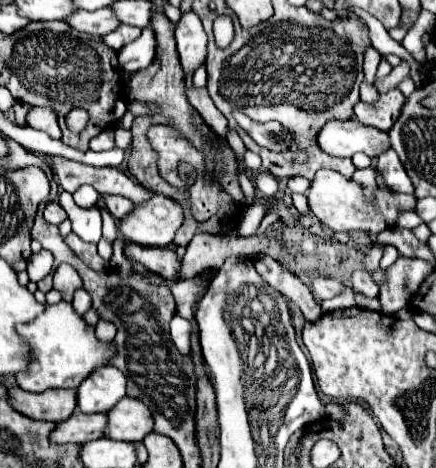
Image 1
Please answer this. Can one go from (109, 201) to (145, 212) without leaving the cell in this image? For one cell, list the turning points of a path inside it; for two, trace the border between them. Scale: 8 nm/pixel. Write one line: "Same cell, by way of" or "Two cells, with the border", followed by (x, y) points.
Two cells, with the border (117, 220), (119, 220), (119, 218), (124, 217), (124, 215), (127, 215), (130, 211), (132, 211), (132, 209), (134, 208), (134, 204)

